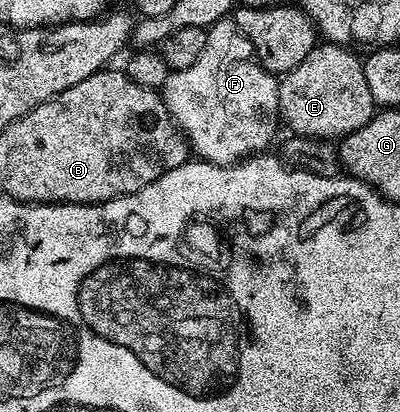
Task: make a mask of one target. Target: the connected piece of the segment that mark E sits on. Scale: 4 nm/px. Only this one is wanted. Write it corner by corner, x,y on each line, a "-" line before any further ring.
317,45
297,65
297,69
287,72
282,76
279,84
279,110
284,124
287,123
296,135
302,135
309,139
338,140
344,135
361,129
371,120
371,116
377,110
377,104
373,93
369,93
369,84
365,82
365,69
363,59
355,56
350,46
347,45

